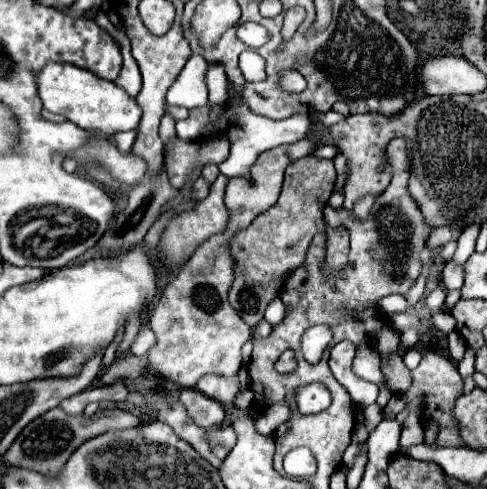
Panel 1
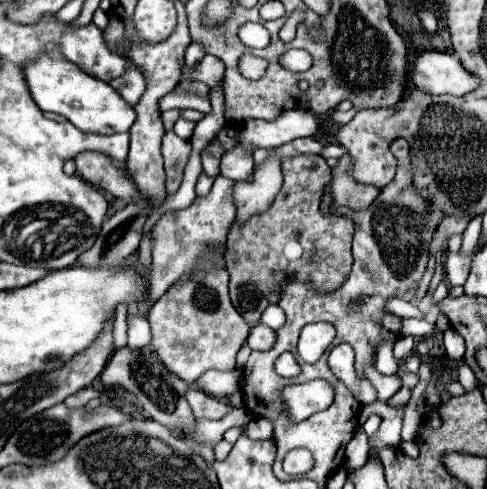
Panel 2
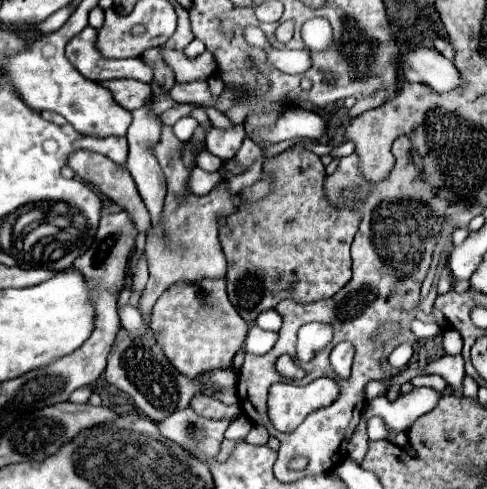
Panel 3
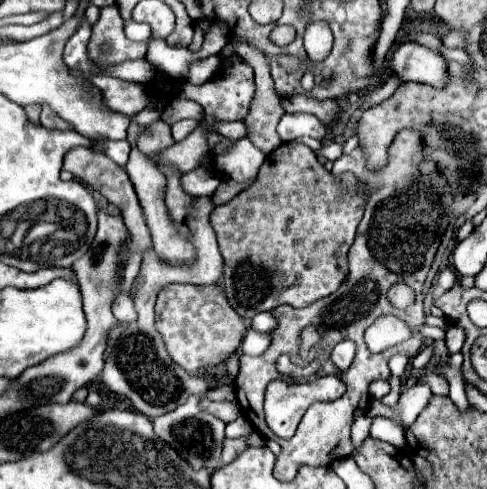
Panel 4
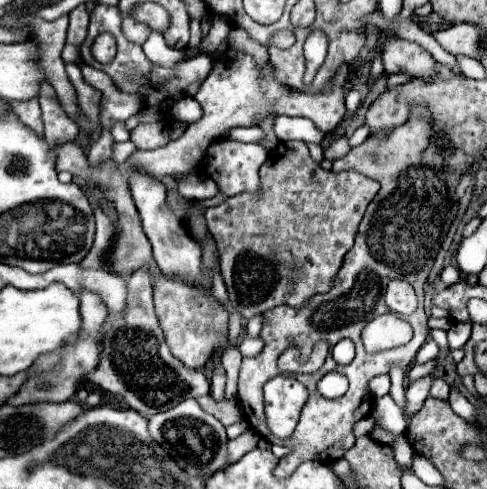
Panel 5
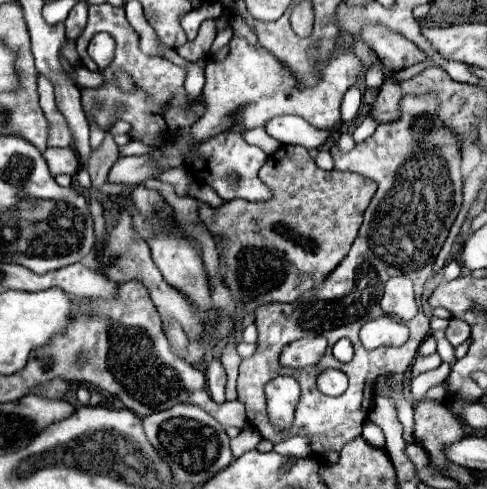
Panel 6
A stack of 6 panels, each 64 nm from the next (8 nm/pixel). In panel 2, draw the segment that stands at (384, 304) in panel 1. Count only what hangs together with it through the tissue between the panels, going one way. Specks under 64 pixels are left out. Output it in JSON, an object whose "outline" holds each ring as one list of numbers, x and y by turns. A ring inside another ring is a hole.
{"outline":[[391,298,386,302,386,311,394,315,406,318,419,318,419,309,410,302,405,302,399,298]]}

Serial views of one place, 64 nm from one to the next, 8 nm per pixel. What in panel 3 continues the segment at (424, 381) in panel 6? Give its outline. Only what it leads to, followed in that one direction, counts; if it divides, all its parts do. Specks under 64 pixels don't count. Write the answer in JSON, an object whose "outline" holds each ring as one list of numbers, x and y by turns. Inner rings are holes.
{"outline":[[414,388,402,394,396,402,388,402,384,396,374,398,366,404,362,418,368,420,372,416,380,416,392,432,402,432,408,430,416,422,416,418,430,412,436,406,438,398,440,394,432,388]]}

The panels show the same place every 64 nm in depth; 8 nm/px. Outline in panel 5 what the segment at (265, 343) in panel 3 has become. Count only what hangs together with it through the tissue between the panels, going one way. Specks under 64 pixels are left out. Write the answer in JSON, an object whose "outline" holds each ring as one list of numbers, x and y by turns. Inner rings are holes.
{"outline":[[246,336,246,338,238,344,238,350,242,352,242,356,256,356,256,354,262,350,262,340,260,340,260,338,250,338,250,336]]}

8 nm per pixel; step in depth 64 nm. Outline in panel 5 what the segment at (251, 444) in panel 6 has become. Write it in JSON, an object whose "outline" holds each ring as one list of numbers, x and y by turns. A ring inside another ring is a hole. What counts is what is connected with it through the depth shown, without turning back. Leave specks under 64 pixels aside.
{"outline":[[248,428,244,434,240,434,238,438,230,440,230,442,228,442,228,462,236,462,236,460,240,460,246,452,250,452,252,448,256,448,258,438,260,438,258,432,252,430,252,428]]}

